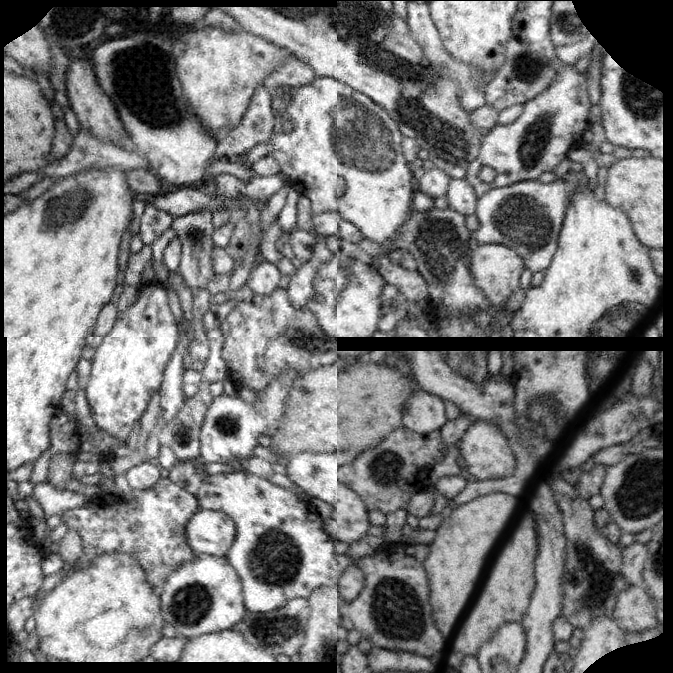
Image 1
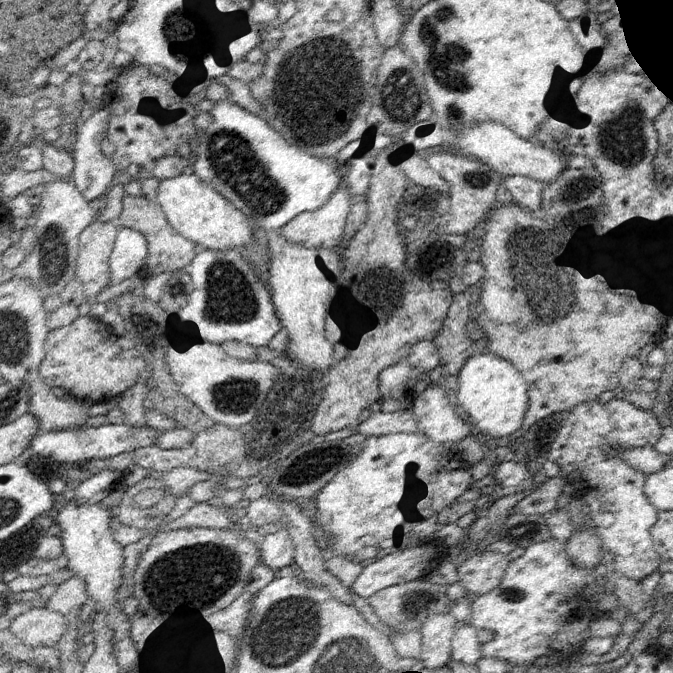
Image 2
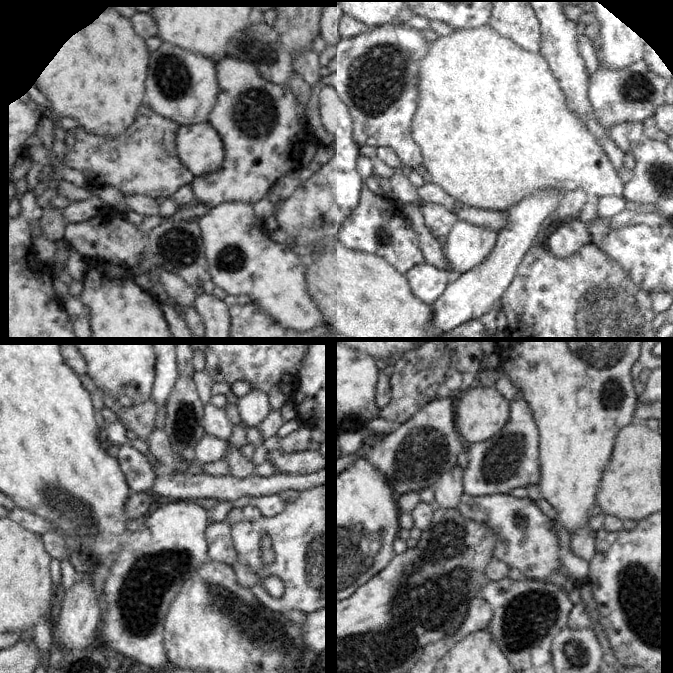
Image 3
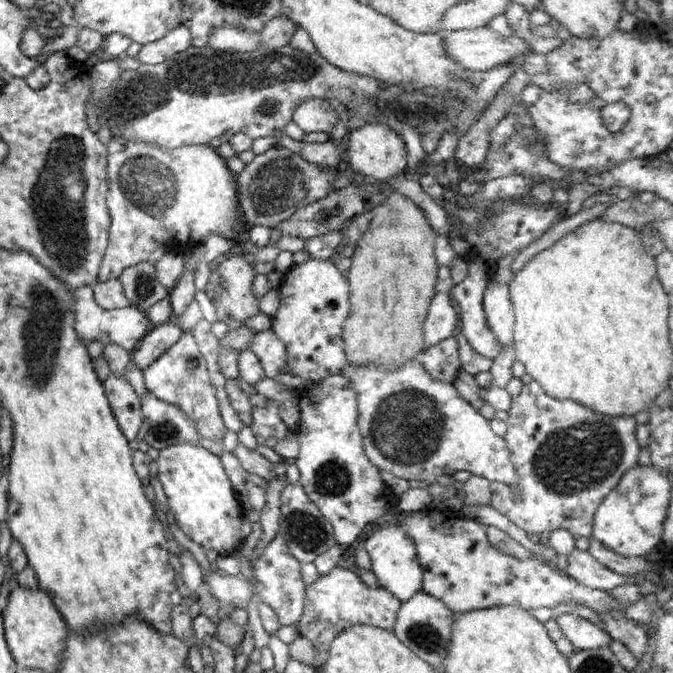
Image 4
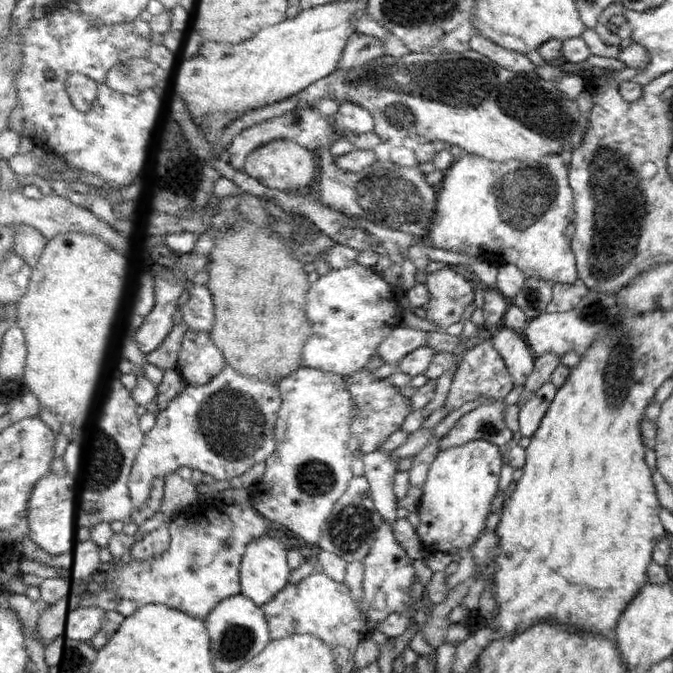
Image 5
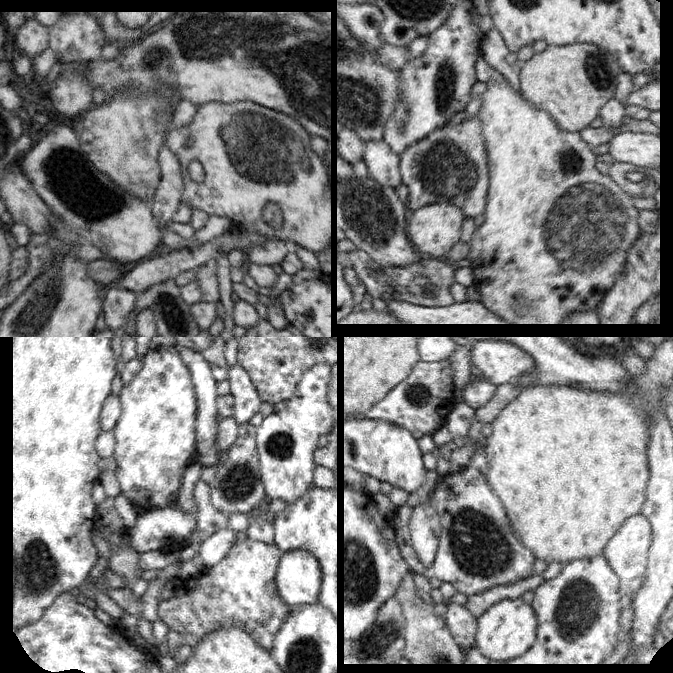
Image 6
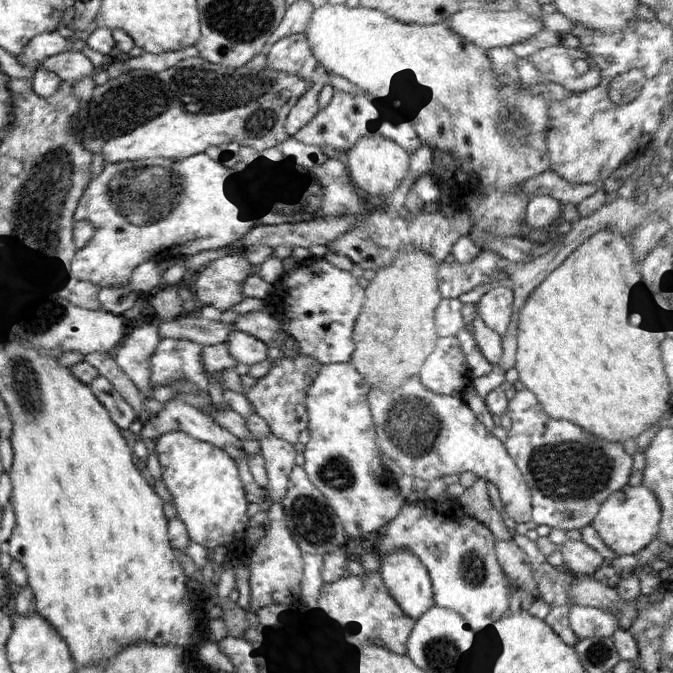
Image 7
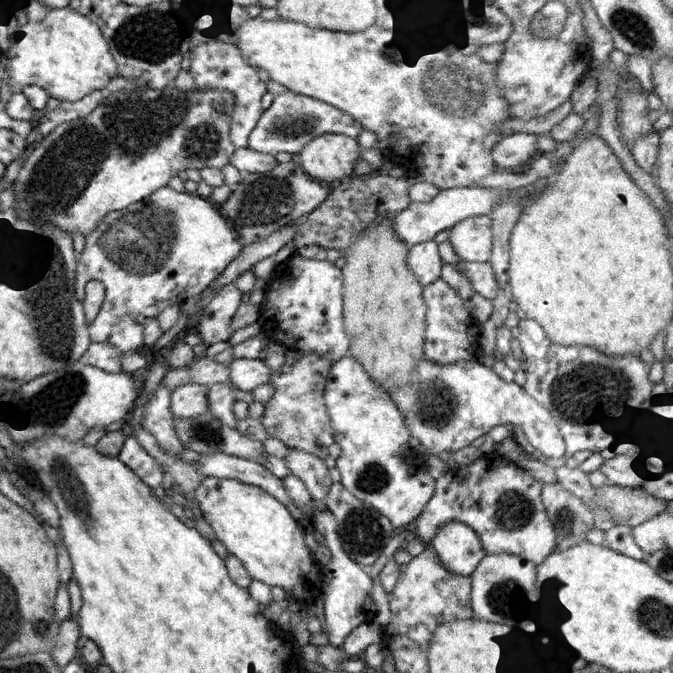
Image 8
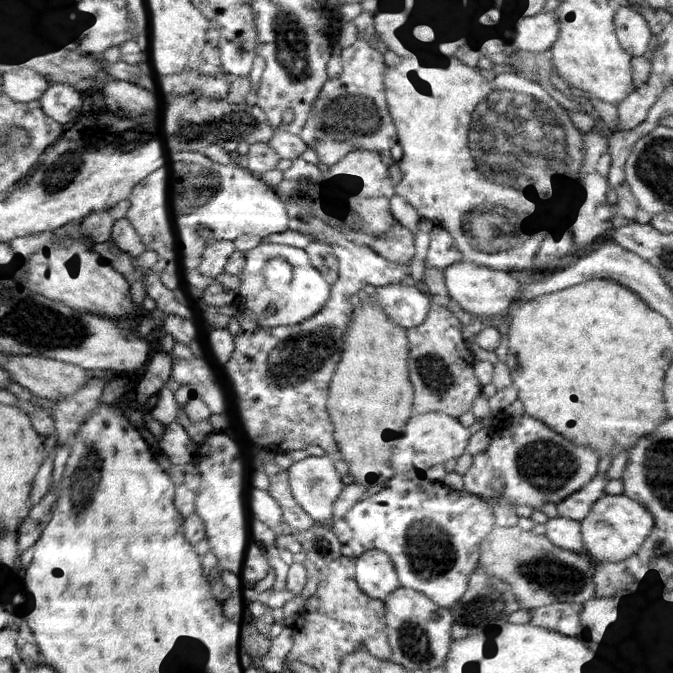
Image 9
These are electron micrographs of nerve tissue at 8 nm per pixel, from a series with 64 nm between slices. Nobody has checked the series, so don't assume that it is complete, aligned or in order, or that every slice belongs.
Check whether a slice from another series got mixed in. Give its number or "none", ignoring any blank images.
2

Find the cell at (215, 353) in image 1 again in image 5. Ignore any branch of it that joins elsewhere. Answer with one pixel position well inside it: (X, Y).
(380, 471)

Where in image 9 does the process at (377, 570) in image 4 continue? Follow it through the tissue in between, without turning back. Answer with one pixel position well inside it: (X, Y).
(375, 574)

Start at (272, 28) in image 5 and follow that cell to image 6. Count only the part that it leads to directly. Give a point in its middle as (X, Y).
(555, 239)

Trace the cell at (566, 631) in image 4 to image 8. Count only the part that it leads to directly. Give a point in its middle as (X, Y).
(670, 530)

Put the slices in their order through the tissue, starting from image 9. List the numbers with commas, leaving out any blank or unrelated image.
9, 1, 6, 3, 8, 7, 5, 4

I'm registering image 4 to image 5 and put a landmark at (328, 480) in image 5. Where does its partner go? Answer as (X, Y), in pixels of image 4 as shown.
(322, 485)

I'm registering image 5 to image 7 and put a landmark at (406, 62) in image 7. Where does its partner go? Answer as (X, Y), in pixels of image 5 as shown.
(235, 81)

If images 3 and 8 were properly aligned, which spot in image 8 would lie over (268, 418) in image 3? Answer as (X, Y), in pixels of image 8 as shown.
(243, 355)

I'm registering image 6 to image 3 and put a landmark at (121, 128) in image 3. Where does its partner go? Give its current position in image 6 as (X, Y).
(231, 626)

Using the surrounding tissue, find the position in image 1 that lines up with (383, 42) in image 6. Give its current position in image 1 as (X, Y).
(488, 99)

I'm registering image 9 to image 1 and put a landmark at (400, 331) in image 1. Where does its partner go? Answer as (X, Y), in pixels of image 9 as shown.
(346, 272)

